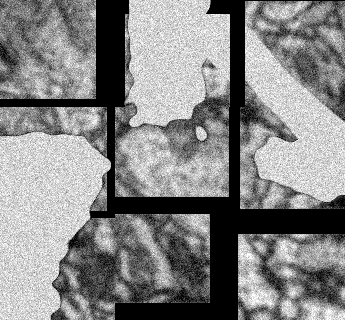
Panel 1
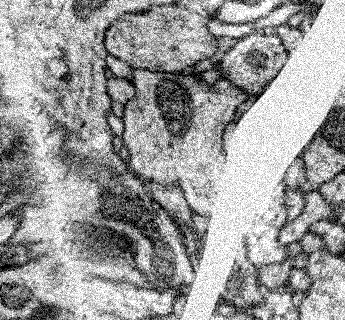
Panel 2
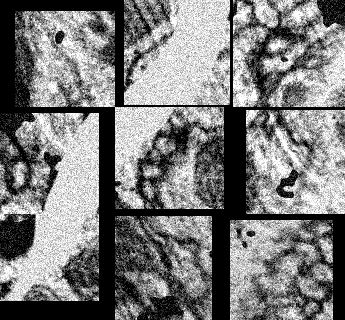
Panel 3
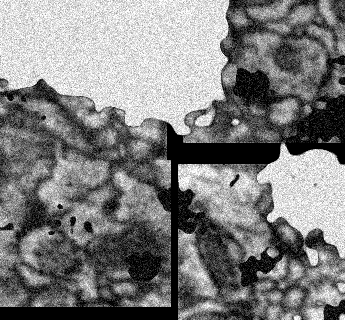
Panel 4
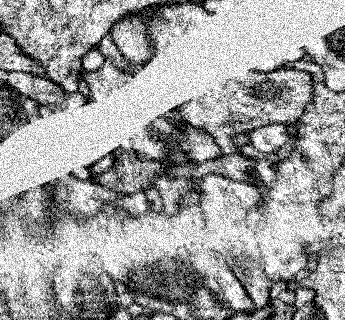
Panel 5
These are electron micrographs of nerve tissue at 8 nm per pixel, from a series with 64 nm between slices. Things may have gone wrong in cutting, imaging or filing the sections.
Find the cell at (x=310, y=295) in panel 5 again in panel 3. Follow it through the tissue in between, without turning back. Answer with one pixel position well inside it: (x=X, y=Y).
(x=306, y=287)

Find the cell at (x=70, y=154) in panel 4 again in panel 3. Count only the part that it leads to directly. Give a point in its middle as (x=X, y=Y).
(x=18, y=171)

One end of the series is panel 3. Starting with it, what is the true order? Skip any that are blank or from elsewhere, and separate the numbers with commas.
3, 2, 1, 4, 5

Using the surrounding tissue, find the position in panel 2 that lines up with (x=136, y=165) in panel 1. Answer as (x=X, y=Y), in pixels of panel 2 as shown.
(x=140, y=148)

